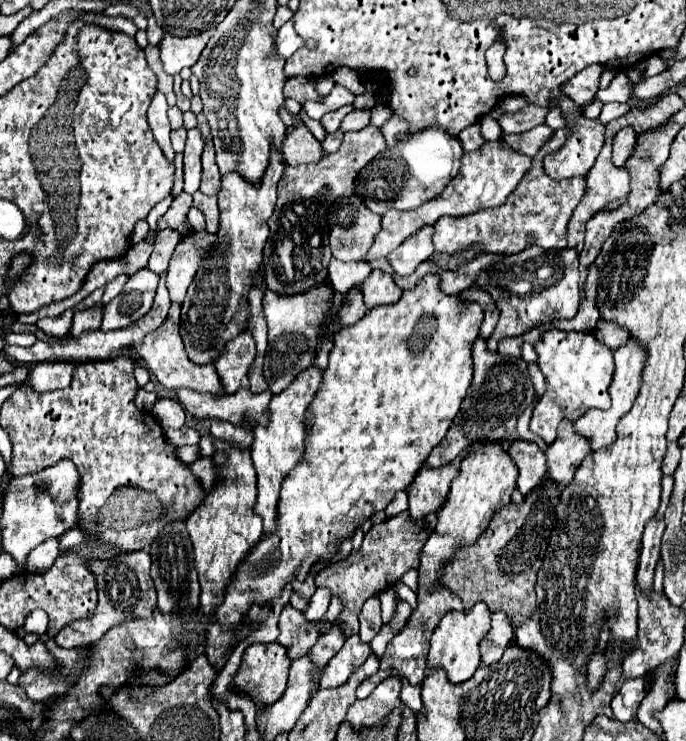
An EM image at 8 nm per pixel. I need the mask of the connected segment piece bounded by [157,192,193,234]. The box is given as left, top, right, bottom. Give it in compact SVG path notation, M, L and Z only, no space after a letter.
M181 192L177 198L173 198L173 204L169 206L169 210L157 222L157 232L163 230L163 228L175 228L179 234L183 234L185 232L183 220L185 220L191 204L193 204L193 198L187 192Z

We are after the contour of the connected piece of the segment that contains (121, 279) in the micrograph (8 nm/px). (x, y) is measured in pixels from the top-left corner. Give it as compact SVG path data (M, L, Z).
M119 274L115 280L111 280L107 286L105 286L105 294L103 294L103 304L107 304L109 300L113 300L119 292L121 292L121 288L123 288L123 284L127 282L127 274Z

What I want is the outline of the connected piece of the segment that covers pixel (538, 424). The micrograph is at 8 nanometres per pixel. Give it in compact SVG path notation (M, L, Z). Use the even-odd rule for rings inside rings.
M557 328L545 332L543 340L535 344L535 350L539 354L539 368L547 380L547 392L539 398L529 428L533 434L551 444L563 418L577 420L589 408L607 410L611 406L607 386L611 384L611 376L615 370L613 350L599 342L593 332L565 332Z

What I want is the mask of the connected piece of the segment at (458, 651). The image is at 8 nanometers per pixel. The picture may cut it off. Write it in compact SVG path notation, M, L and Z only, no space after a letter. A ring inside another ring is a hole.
M483 602L475 604L471 610L447 612L447 616L443 616L443 620L439 620L439 624L435 626L435 632L431 636L427 668L437 668L437 666L445 668L447 678L453 684L469 680L475 674L475 670L479 668L479 640L487 632L489 620L491 620L491 612Z

